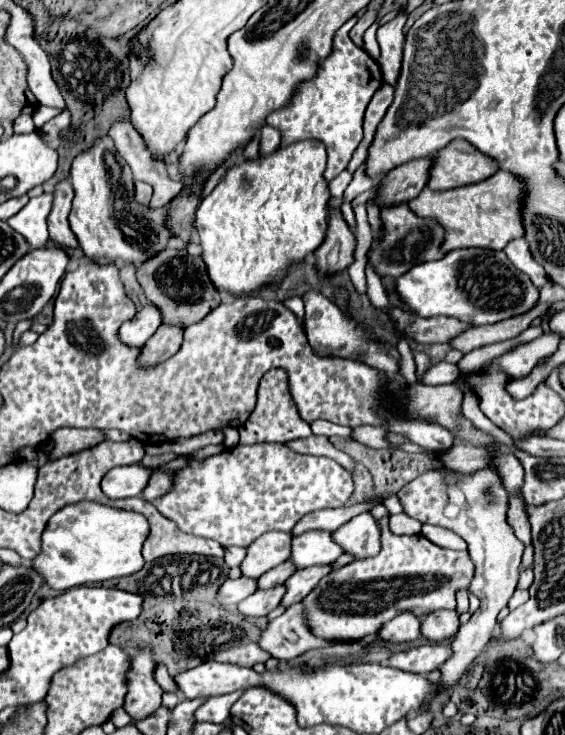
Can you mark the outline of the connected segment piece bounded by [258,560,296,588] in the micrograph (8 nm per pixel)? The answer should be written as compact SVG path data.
M286 560L284 564L280 564L280 566L268 570L264 576L260 576L260 578L258 578L258 584L260 584L260 588L272 588L272 586L276 586L276 584L284 584L294 572L296 572L294 562L292 562L292 560Z

